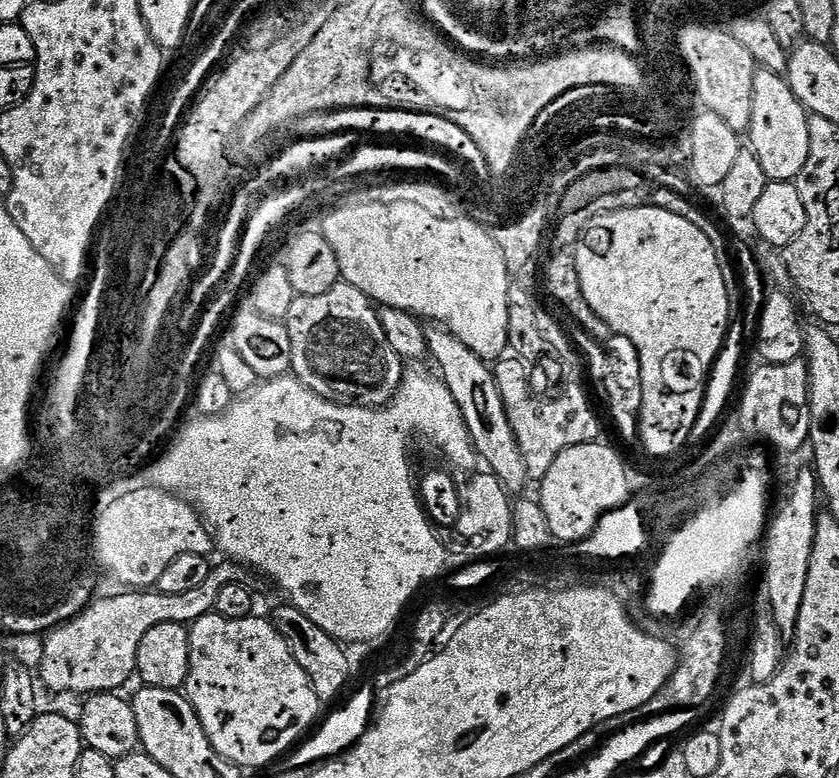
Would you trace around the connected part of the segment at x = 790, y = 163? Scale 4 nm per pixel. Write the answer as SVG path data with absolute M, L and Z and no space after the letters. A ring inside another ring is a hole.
M763 70L757 71L753 90L750 126L746 133L746 140L749 140L747 143L758 158L762 170L766 170L769 181L795 181L810 154L809 113L804 111L798 98L794 98L784 76Z

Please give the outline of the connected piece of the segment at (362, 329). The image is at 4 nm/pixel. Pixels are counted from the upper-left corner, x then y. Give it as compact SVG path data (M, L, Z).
M338 282L326 294L295 295L282 323L290 334L291 375L314 394L335 404L378 408L400 391L405 361L390 346L379 311L358 286Z

